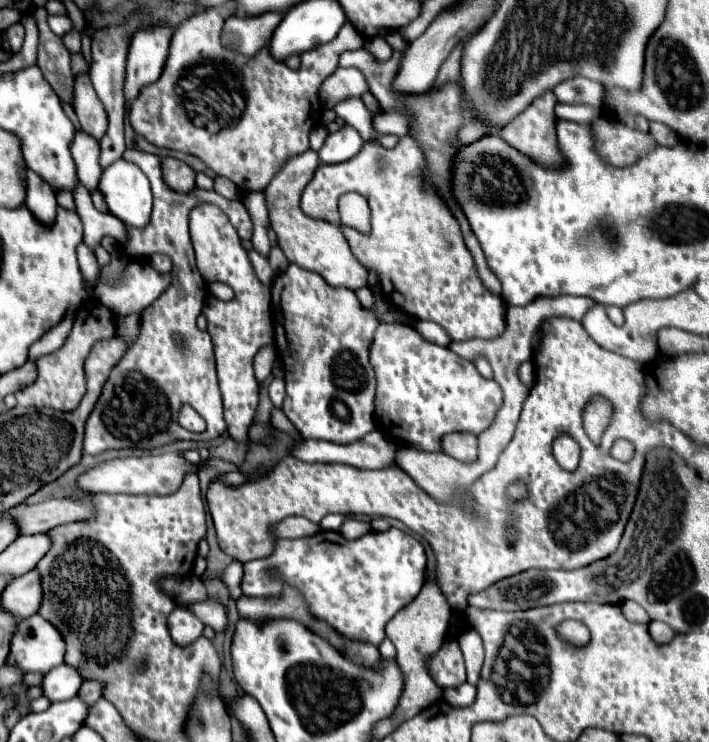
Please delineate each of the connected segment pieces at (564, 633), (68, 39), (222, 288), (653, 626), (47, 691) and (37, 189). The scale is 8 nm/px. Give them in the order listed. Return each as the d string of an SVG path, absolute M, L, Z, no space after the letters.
M562 621L556 625L556 635L570 647L584 647L590 641L590 631L580 621Z
M78 31L66 33L66 35L62 37L62 41L64 41L64 45L66 45L66 49L68 49L70 53L80 53L80 33L78 33Z
M210 283L208 289L210 289L210 293L212 293L214 297L218 297L220 301L232 301L232 299L234 299L234 291L232 291L226 283Z
M650 623L650 633L654 635L654 639L656 639L656 643L660 643L660 645L664 645L664 643L670 643L672 641L672 637L674 637L674 631L666 625L666 623Z
M62 663L60 667L54 667L52 671L46 673L42 687L44 687L44 695L50 701L64 701L64 699L72 699L82 683L84 677L80 675L80 671Z
M26 169L26 175L28 175L26 207L38 219L40 225L50 227L56 221L56 209L58 209L56 195L54 195L54 191L34 171Z

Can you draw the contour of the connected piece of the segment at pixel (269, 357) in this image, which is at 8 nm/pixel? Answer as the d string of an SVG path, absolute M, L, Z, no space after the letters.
M264 345L264 347L258 351L258 355L254 357L254 373L256 373L258 383L262 383L262 381L270 375L274 359L276 359L276 349L274 349L274 345Z

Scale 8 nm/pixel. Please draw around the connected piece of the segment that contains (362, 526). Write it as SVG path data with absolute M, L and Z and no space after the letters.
M348 519L342 527L340 527L340 533L346 537L346 539L358 539L362 535L366 535L370 531L370 525L364 523L364 521L358 521L358 519Z

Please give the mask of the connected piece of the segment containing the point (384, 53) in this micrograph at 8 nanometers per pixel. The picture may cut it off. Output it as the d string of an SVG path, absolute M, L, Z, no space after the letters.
M376 37L376 39L368 41L368 43L366 43L366 49L370 49L372 55L374 55L376 59L380 59L380 61L387 61L393 54L393 49L386 43L386 39L382 39L382 37Z

